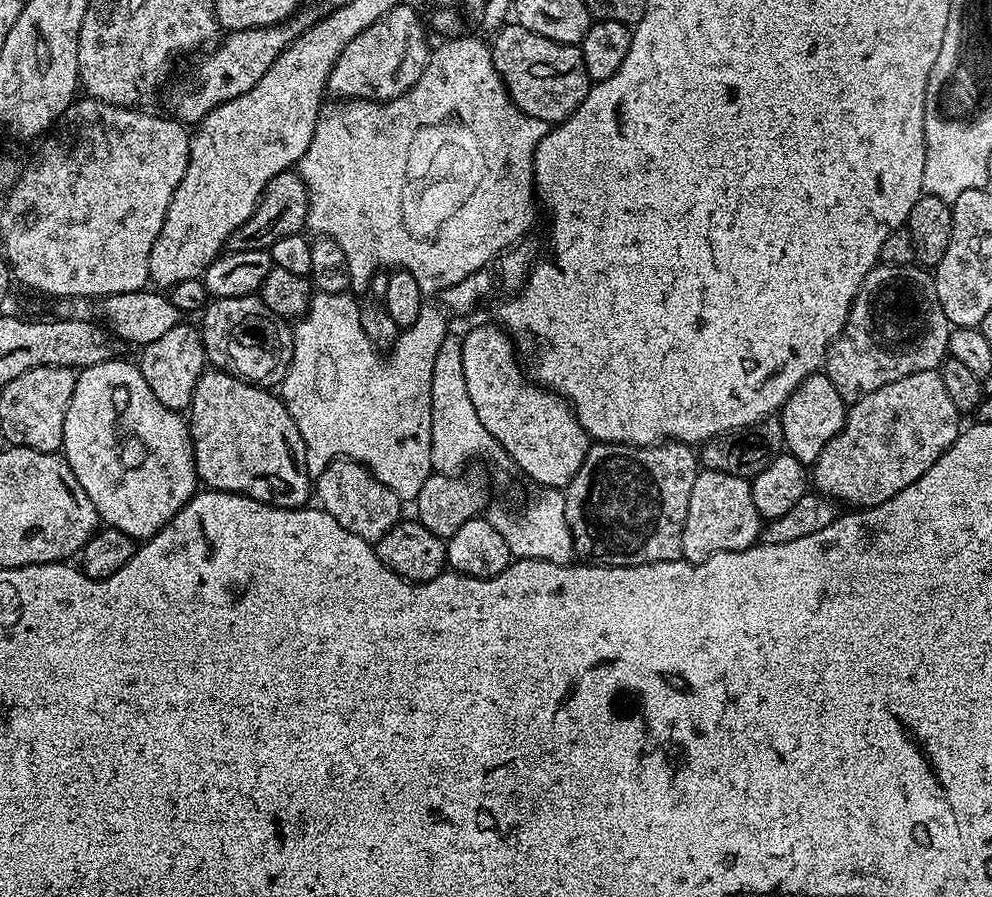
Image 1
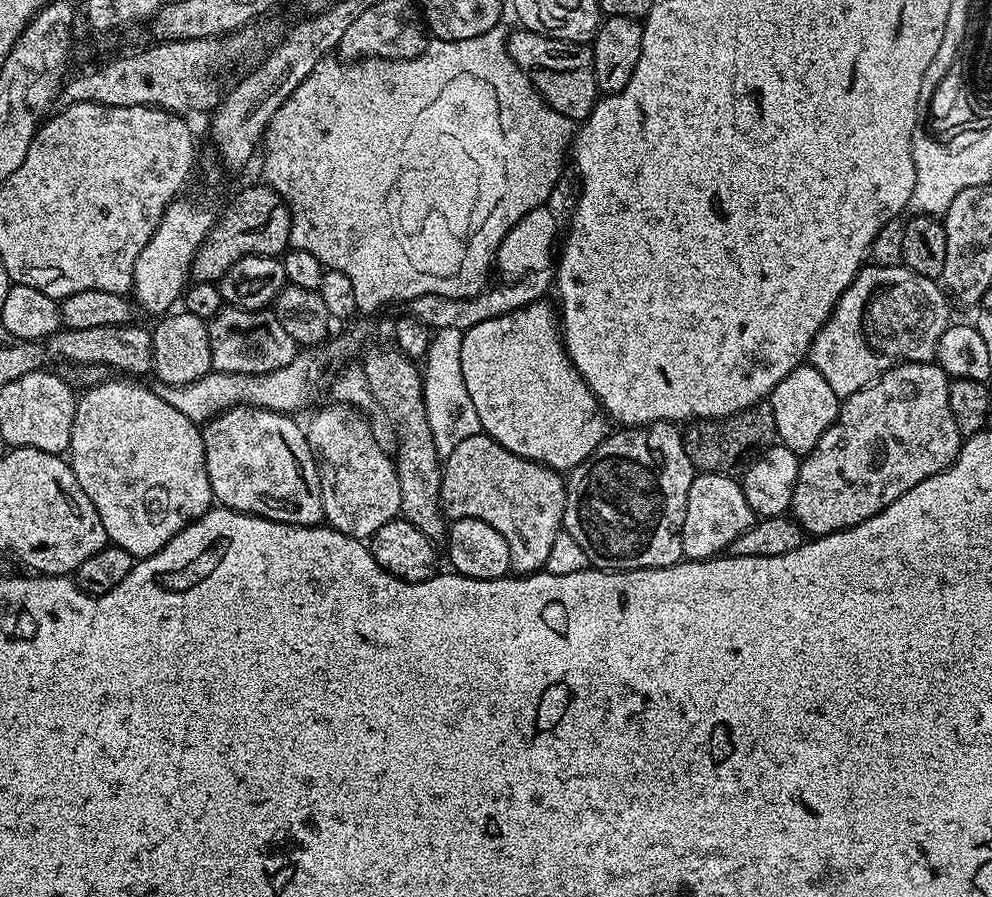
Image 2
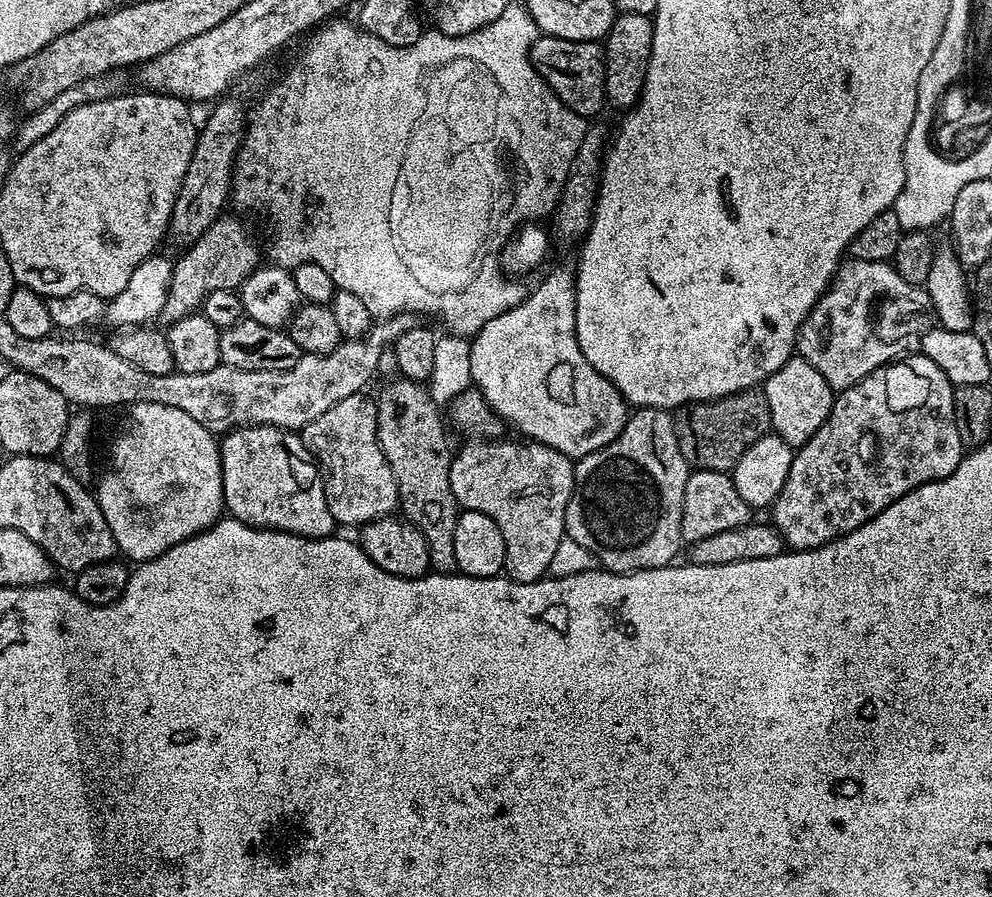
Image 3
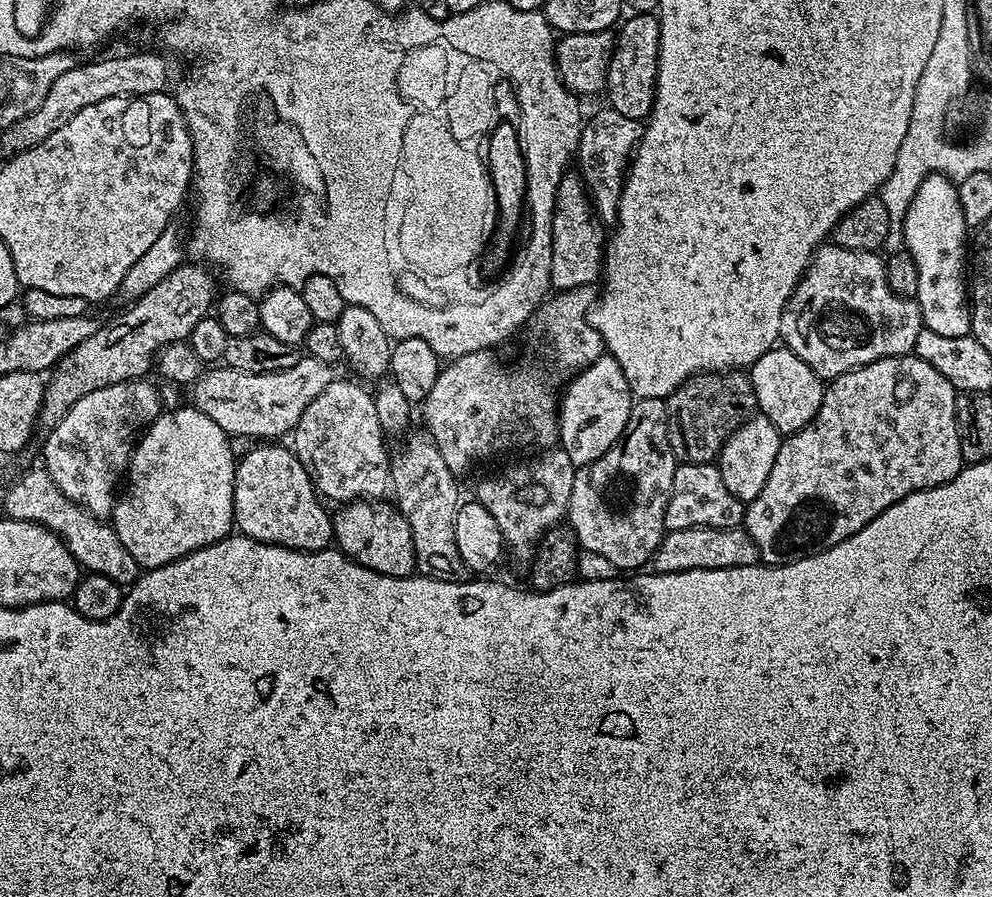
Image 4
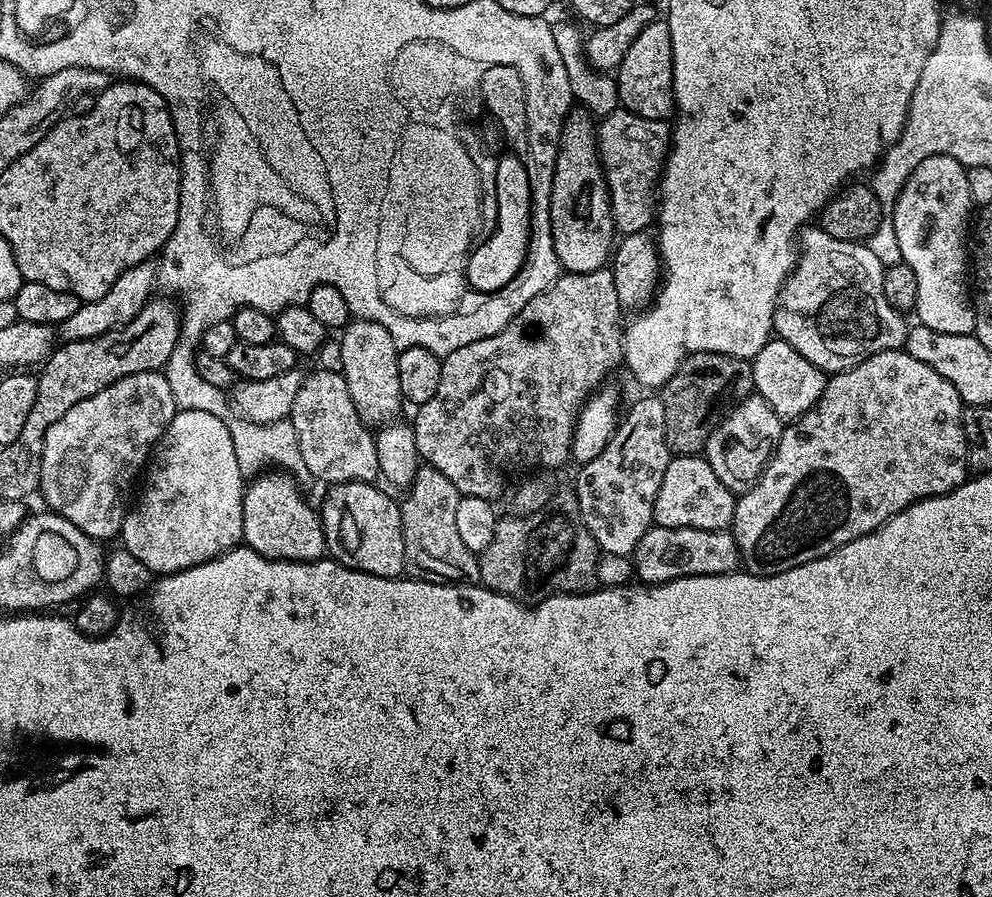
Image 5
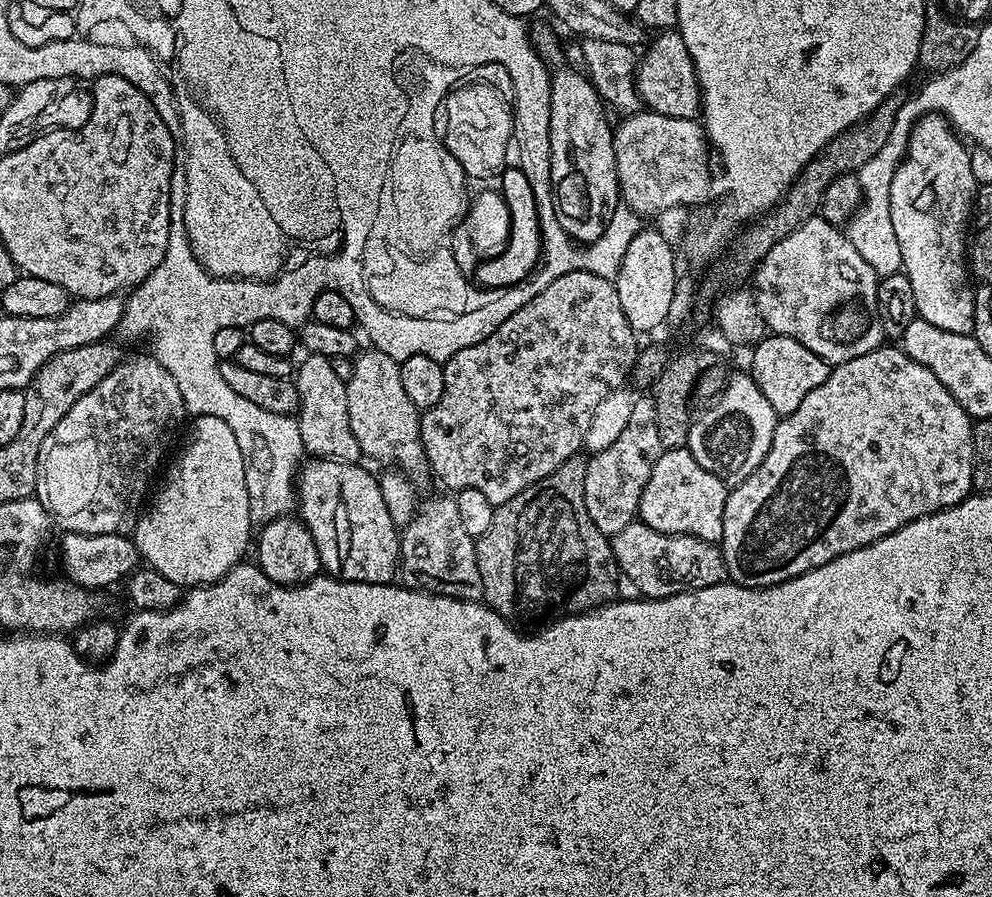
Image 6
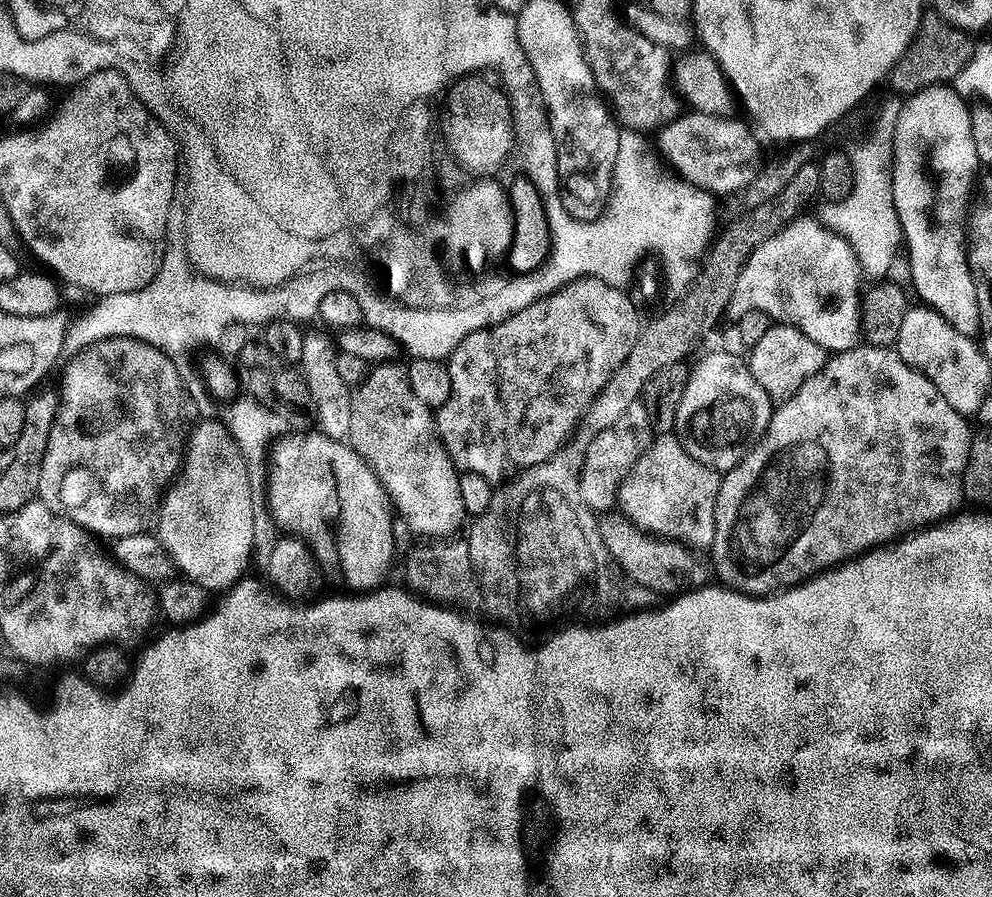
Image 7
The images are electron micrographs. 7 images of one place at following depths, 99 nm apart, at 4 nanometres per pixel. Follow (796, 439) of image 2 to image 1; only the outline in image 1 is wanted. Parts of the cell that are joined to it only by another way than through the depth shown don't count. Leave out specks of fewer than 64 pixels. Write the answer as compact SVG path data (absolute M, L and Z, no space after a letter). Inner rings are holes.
M817 370L807 376L790 394L783 408L778 413L778 419L784 435L784 447L787 455L798 458L805 466L815 464L818 454L826 450L826 442L834 438L842 430L846 405L842 394L834 390L834 382L823 371Z

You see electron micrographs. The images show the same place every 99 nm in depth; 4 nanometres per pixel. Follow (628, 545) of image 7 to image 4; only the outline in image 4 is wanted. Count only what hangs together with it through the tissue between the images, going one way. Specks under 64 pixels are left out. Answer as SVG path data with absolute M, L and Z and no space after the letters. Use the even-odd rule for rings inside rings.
M687 528L665 531L652 555L651 567L660 574L687 574L690 570L726 570L727 568L750 568L760 560L758 546L745 532L738 528Z

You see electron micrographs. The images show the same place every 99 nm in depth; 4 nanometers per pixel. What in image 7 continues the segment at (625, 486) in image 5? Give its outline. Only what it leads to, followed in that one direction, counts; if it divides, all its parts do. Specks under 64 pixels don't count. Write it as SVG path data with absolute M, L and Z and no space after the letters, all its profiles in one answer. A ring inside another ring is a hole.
M637 402L626 409L626 414L614 422L594 442L590 442L590 450L586 450L586 462L582 462L580 471L580 489L582 499L593 512L603 514L615 509L620 494L620 483L627 476L629 470L638 462L638 458L651 446L654 433L650 426L650 414L646 414L643 402Z

